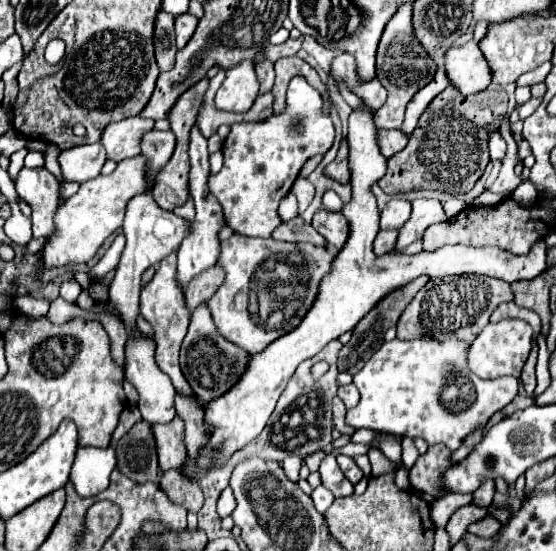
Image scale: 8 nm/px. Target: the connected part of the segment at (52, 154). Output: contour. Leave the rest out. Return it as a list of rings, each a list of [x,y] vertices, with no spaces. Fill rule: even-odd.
[[[48,144],[48,150],[46,150],[44,158],[46,158],[46,168],[50,168],[50,174],[56,176],[59,184],[64,184],[64,178],[62,178],[60,166],[58,166],[58,154],[60,154],[60,150],[54,144]]]

